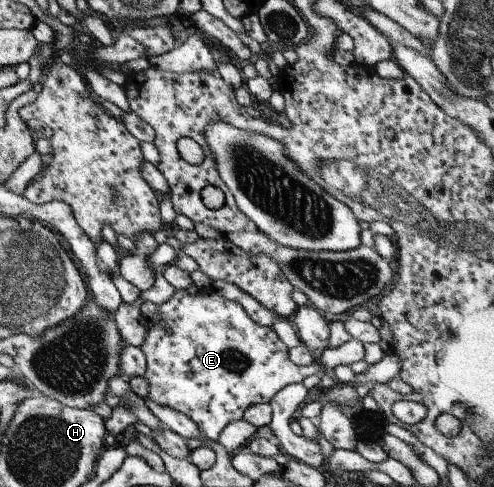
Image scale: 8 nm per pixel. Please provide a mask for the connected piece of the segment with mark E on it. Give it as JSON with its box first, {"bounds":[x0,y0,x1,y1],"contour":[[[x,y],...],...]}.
{"bounds":[139,289,364,442],"contour":[[[206,289],[189,294],[185,290],[177,290],[158,307],[161,316],[159,321],[147,325],[143,343],[139,346],[146,362],[142,377],[147,380],[147,394],[142,400],[153,400],[157,405],[171,408],[180,414],[185,414],[195,422],[200,435],[207,436],[213,442],[217,441],[219,432],[231,422],[241,420],[243,412],[260,403],[269,403],[281,388],[292,383],[299,383],[303,378],[316,374],[317,371],[332,370],[339,364],[351,365],[362,361],[364,356],[363,344],[351,338],[337,348],[328,348],[316,355],[306,366],[291,362],[288,349],[277,338],[271,327],[261,327],[253,320],[237,302],[221,298],[215,291]]]}

